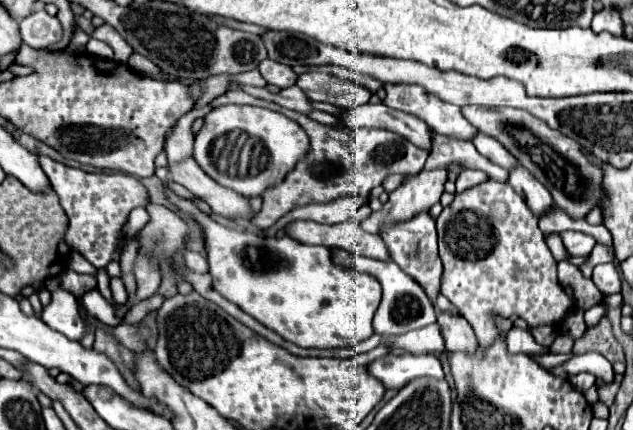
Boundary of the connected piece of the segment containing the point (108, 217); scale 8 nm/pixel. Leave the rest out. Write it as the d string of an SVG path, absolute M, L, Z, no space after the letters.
M40 155L40 165L44 173L50 177L50 183L60 197L60 205L64 207L70 225L66 231L66 241L72 249L80 251L96 269L106 267L112 261L118 231L128 219L128 213L134 207L146 207L150 203L150 195L146 187L132 175L124 173L88 173L82 169L66 167L46 155Z

